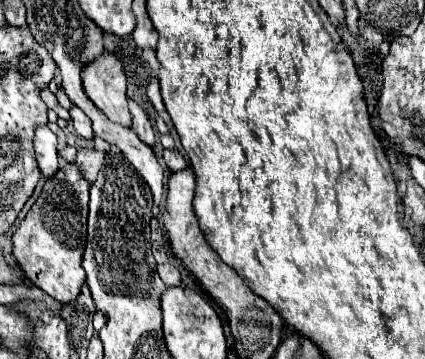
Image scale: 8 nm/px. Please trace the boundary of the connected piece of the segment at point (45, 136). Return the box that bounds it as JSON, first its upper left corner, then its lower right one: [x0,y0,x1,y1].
[34,126,58,178]

